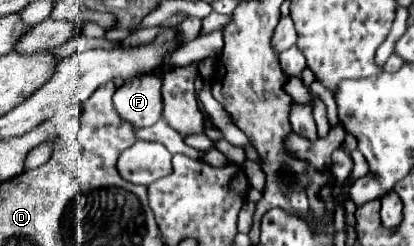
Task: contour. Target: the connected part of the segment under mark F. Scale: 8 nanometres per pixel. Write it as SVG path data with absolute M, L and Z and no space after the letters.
M150 74L128 80L114 92L112 102L118 116L134 130L148 128L162 116L160 78Z

